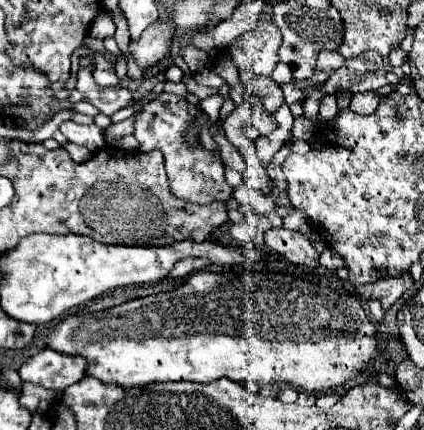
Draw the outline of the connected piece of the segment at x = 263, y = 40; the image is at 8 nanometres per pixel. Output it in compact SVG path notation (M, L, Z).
M258 19L256 27L246 31L238 43L252 55L252 71L256 75L270 75L278 65L278 49L282 45L282 35L272 19Z

